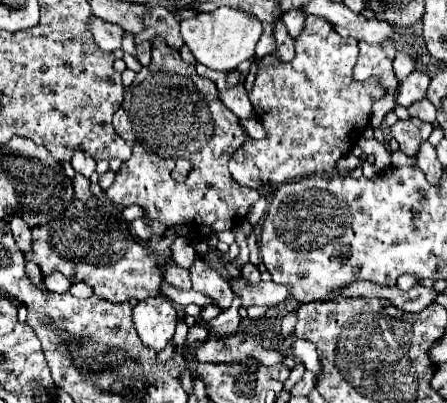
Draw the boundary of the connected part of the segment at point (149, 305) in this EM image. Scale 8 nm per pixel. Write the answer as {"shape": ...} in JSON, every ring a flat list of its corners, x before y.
{"shape":[[163,295,143,299,137,307,133,307,133,323,143,345,155,353,161,353,175,333,175,305]]}

